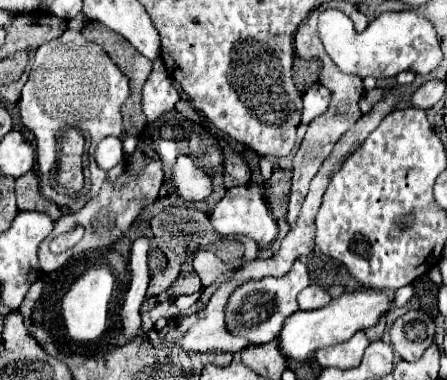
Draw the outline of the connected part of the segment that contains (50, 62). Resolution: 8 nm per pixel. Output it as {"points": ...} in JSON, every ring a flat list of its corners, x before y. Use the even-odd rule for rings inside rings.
{"points":[[68,28,56,40,42,44,36,52,34,66,30,70,28,82,24,84,20,98,20,118,26,128,32,130,36,138,36,164,40,172,42,190,56,190,52,172,58,162,60,134,72,128,88,132,92,144,92,168,90,180,96,180,96,190,100,190,106,172,96,166,94,150,106,136,122,136,122,104,130,96,128,76,112,62,100,46,84,38,82,30]]}

